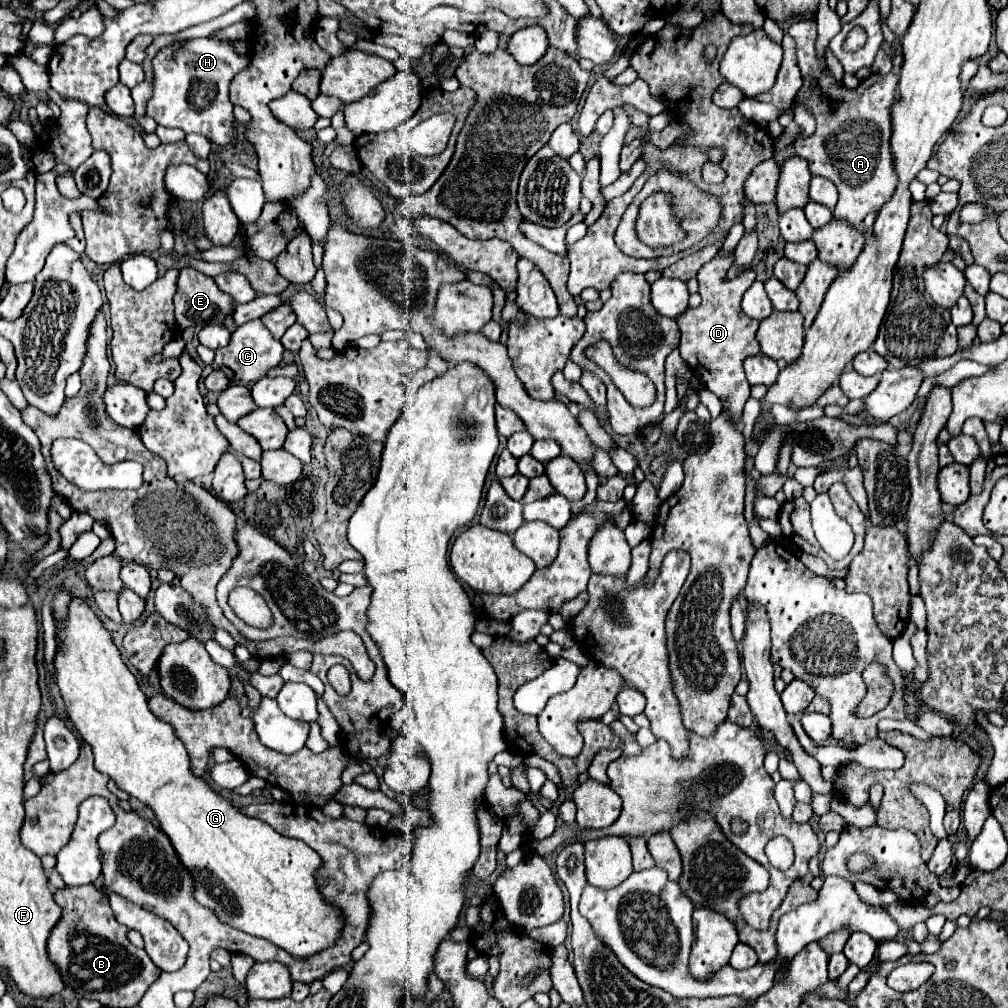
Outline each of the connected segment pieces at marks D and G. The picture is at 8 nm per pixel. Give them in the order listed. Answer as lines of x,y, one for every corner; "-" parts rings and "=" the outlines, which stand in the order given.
733,252
727,256
717,254
713,260
701,266
701,270
697,272
697,282
699,294
703,292
701,294
703,302
701,306
687,310
687,314
683,314
681,320
677,320
677,324
681,328
679,350
683,360
693,368
697,376
701,376
701,382
723,400
725,408
729,410
729,416
733,420
739,420
751,390
743,372
743,362
749,356
757,356
761,350
755,338
759,322
749,318
741,310
741,298
745,290
753,284
755,272
745,270
729,280
727,270
733,264
733,256
735,256
=
73,598
69,616
59,628
63,628
63,632
59,632
61,646
55,656
55,668
67,714
83,740
91,746
95,768
107,774
117,788
129,796
135,796
155,812
159,828
169,836
181,864
193,876
193,898
211,908
221,922
251,936
269,940
289,952
293,958
309,958
333,946
343,932
345,918
343,912
329,904
319,892
315,874
321,868
321,858
317,852
301,840
279,834
267,822
245,816
229,798
217,794
203,778
193,776
185,744
177,738
169,722
159,720
149,710
147,698
141,692
137,678
129,672
109,632
89,606

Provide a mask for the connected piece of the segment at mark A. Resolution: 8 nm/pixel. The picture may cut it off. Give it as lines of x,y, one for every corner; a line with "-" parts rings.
797,20
791,24
789,34
797,44
797,62
803,74
803,86
797,92
797,100
811,108
817,120
817,130
809,138
801,138
793,144
795,152
807,160
811,174
829,178
837,186
839,202
833,214
837,220
845,220
857,228
865,214
871,210
881,210
897,186
897,174
893,174
893,154
889,144
893,130
889,106
897,98
899,76
895,72
885,76
876,73
861,82
857,90
849,90
831,78
825,62
815,58
817,24
813,20

